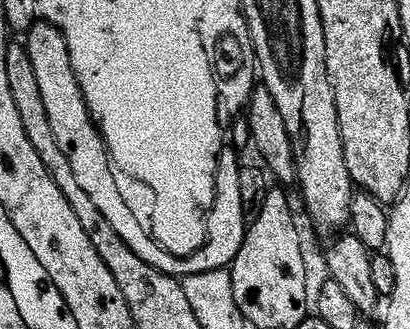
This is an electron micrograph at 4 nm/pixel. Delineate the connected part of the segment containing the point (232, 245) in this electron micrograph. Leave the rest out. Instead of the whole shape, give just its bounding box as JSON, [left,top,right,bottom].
[22,18,246,278]

